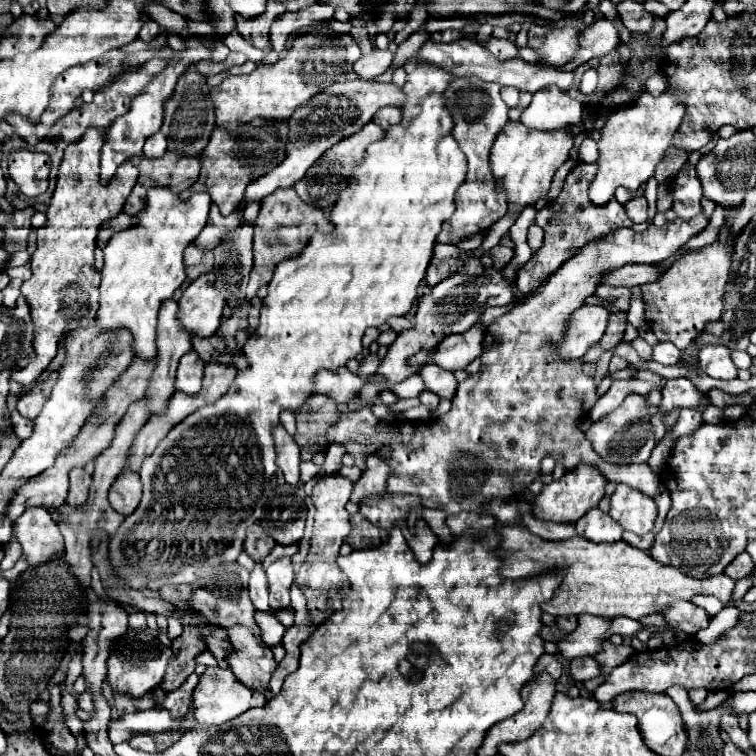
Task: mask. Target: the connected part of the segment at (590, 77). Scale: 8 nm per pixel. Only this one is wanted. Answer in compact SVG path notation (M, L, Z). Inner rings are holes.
M587 69L583 79L581 79L581 85L579 85L579 91L581 95L585 97L593 97L593 93L597 91L597 69Z

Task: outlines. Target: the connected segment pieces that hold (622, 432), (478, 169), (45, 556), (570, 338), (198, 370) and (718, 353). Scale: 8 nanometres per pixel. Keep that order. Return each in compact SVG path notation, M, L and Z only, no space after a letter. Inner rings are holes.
M627 395L621 407L593 423L585 437L591 441L593 449L609 463L645 463L655 447L655 433L649 421L647 399L643 395Z
M455 77L451 85L447 85L447 89L443 91L443 97L447 97L447 109L451 109L451 117L455 121L451 133L467 157L469 171L465 183L455 193L457 209L453 217L443 225L437 237L437 241L441 243L459 243L467 239L465 235L475 235L489 229L507 213L507 197L499 193L499 187L495 185L495 177L491 177L491 167L489 167L489 149L499 131L509 121L507 115L509 107L501 99L499 91L501 85L481 83L481 87L475 87L471 79L461 79L461 77Z
M43 507L25 509L13 523L13 531L29 565L49 561L51 555L63 553L63 535L51 513Z
M599 305L579 307L571 315L571 321L567 323L567 335L565 339L559 341L557 353L565 361L581 359L585 351L603 337L607 321L609 321L609 311L605 307Z
M195 351L185 353L177 365L175 389L189 393L189 395L199 393L201 381L203 381L203 369L205 369L205 363L201 361L201 357Z
M705 347L699 353L699 363L701 369L715 379L735 379L737 377L737 367L731 361L729 349L727 347Z

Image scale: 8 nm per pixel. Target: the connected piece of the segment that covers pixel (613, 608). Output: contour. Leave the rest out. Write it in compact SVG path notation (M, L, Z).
M505 525L499 527L499 535L503 537L501 541L501 551L505 557L505 565L501 569L503 577L531 577L537 573L543 573L545 569L551 567L567 567L563 583L559 585L559 589L555 591L553 599L549 603L543 603L543 611L551 613L555 617L569 617L569 615L581 615L581 613L595 613L595 615L603 615L603 617L631 617L631 619L641 619L645 615L651 613L663 613L667 611L667 607L673 601L693 601L693 597L697 595L705 595L705 597L717 597L719 601L723 601L725 605L731 601L733 595L733 587L737 583L737 579L725 577L725 573L715 575L715 577L705 577L705 579L695 579L695 577L687 577L685 573L681 573L681 569L673 569L673 565L663 565L659 561L655 561L649 553L635 549L631 545L627 545L625 541L613 541L613 543L593 543L587 541L585 537L571 537L571 539L563 539L563 541L545 541L533 533L529 533L527 529L519 527L519 525Z

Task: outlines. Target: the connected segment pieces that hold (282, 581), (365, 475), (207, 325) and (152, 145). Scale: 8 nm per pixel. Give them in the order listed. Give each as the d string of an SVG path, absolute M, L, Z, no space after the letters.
M277 559L267 569L269 581L269 605L271 609L281 609L289 605L289 587L293 583L293 569L291 559Z
M367 455L365 469L363 469L359 481L355 483L355 489L351 493L351 501L359 503L367 497L381 497L385 493L389 473L391 473L391 469L381 457Z
M205 275L191 281L179 299L179 319L191 335L211 337L219 329L219 317L225 307L225 297Z
M159 131L159 133L151 135L151 137L145 141L143 153L149 153L151 157L155 157L155 153L157 153L157 155L161 155L161 153L165 153L165 149L167 149L167 141L165 141L163 133Z

